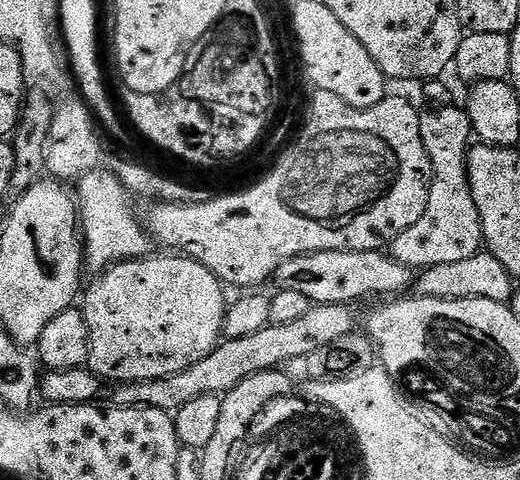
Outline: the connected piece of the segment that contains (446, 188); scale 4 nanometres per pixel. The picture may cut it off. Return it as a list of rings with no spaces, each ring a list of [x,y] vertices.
[[[436,105],[433,111],[424,111],[420,116],[420,132],[422,133],[422,141],[426,145],[426,153],[432,162],[432,184],[430,185],[430,197],[426,201],[426,213],[422,213],[422,217],[418,221],[414,221],[414,225],[410,225],[410,229],[406,229],[401,235],[395,235],[390,240],[390,253],[396,259],[401,259],[403,263],[407,263],[416,269],[433,267],[434,265],[451,265],[454,261],[463,261],[466,257],[474,257],[482,249],[484,234],[482,233],[482,221],[478,217],[478,205],[474,205],[474,193],[470,193],[470,181],[468,180],[468,153],[470,144],[473,142],[472,122],[468,116],[467,110],[463,106],[460,107],[444,107],[448,105]]]

